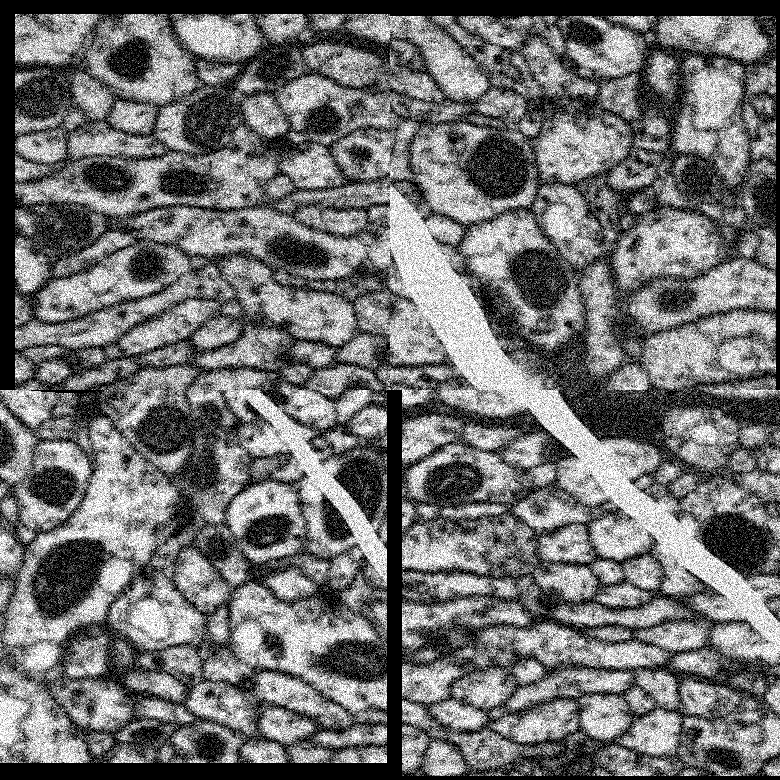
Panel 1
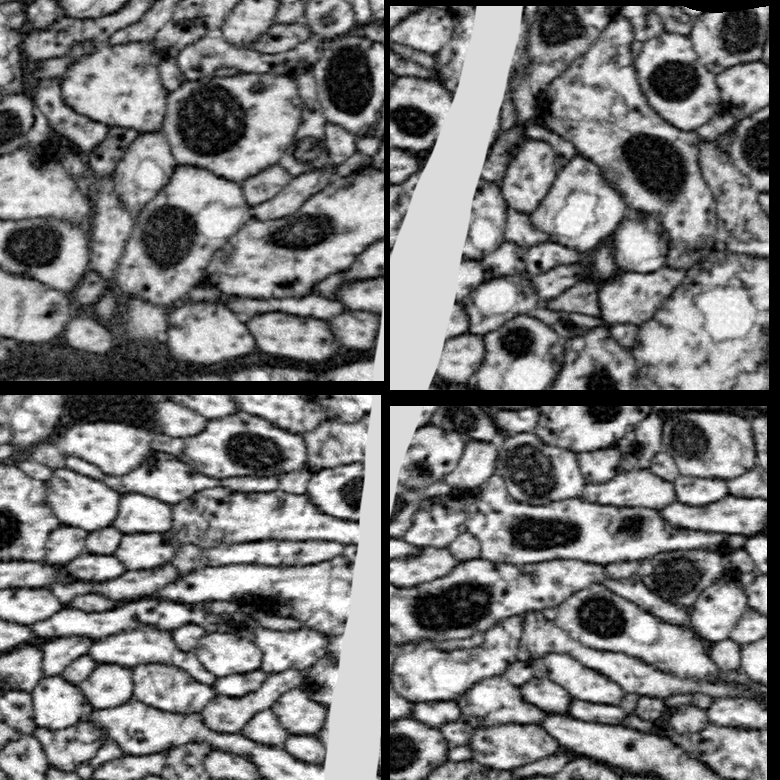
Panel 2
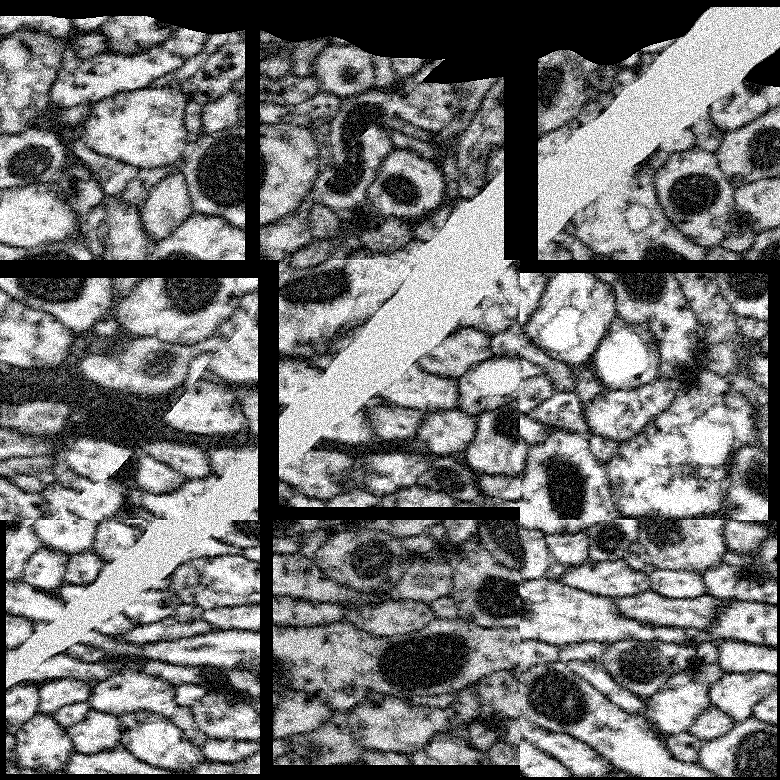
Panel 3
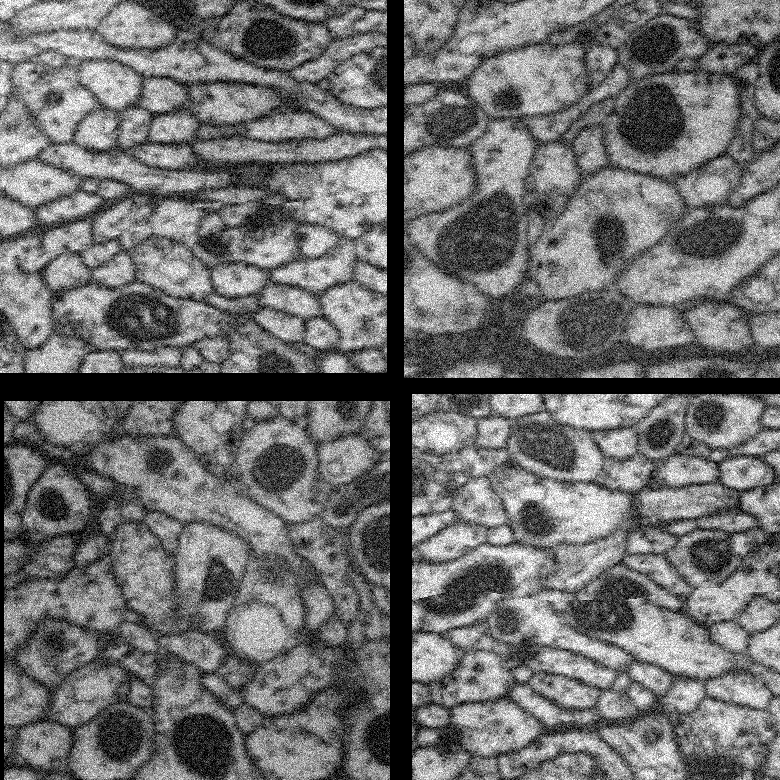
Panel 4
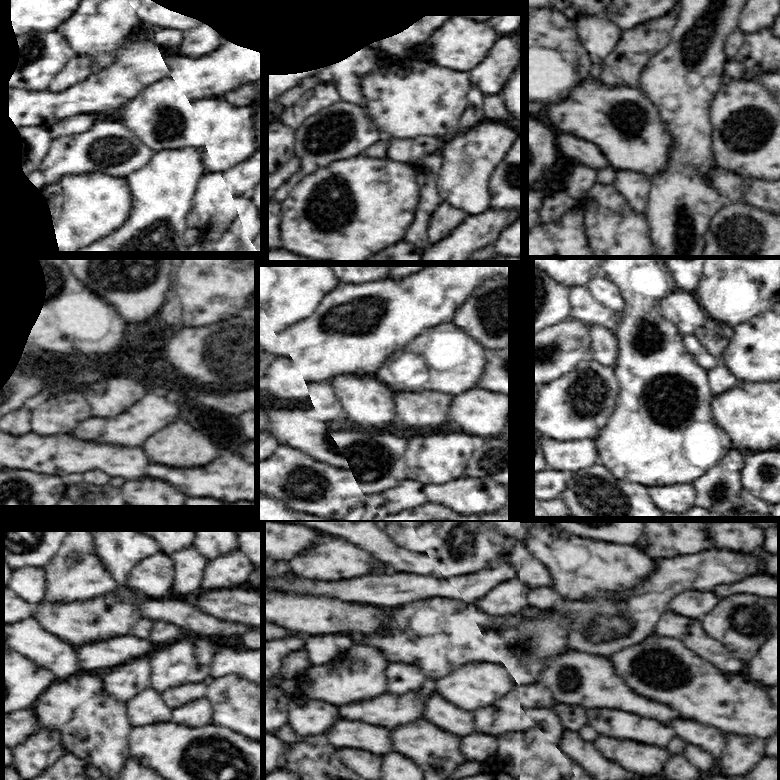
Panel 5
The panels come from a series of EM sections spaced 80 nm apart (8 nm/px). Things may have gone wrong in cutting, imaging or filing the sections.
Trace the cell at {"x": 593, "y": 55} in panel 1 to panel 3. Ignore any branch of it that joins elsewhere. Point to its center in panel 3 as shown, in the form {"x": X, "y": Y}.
{"x": 147, "y": 23}

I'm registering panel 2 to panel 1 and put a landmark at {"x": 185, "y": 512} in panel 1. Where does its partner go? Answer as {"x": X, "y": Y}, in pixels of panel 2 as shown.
{"x": 546, "y": 110}

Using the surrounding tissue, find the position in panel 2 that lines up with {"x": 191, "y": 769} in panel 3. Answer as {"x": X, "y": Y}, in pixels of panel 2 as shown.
{"x": 198, "y": 707}

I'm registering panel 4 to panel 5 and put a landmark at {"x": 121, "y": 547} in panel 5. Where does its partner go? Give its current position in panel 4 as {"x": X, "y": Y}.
{"x": 62, "y": 102}

